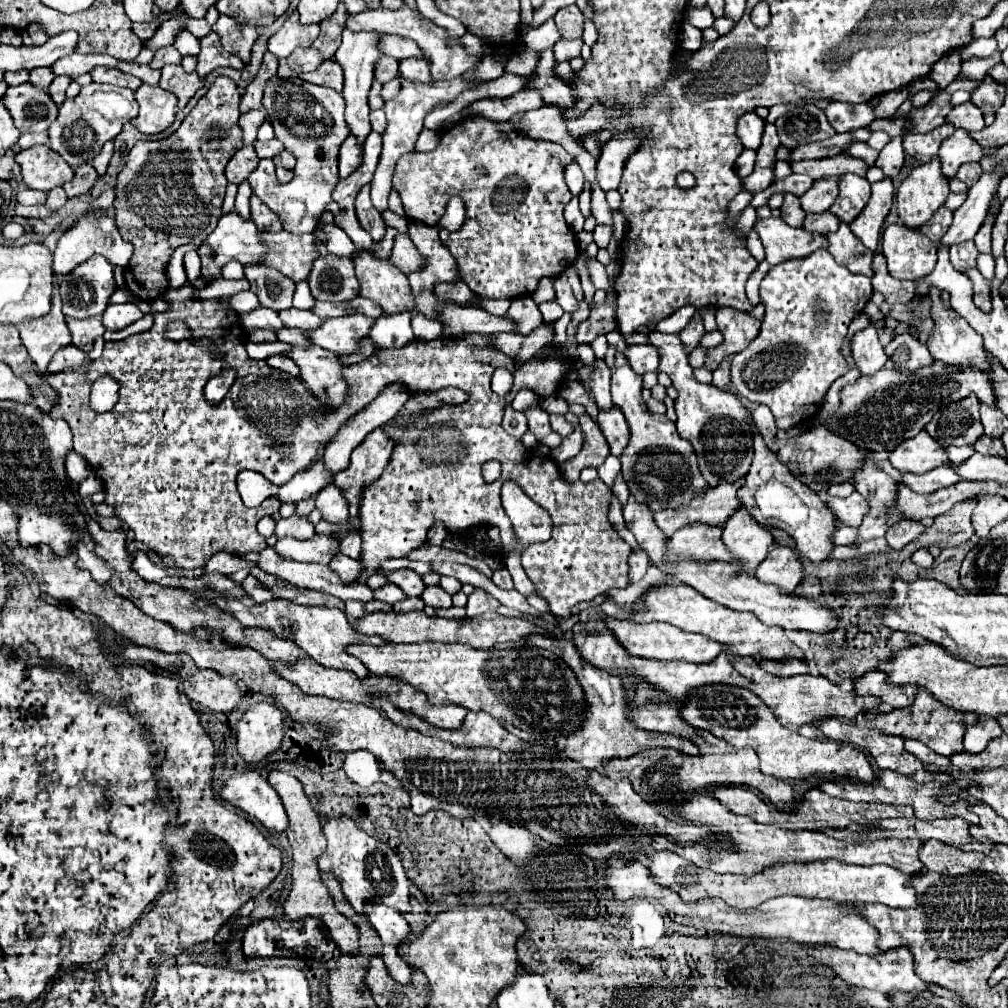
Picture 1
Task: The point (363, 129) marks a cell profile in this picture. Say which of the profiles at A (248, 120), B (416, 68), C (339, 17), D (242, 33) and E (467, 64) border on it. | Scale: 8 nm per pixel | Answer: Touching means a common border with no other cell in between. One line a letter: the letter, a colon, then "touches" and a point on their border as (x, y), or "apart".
A: apart
B: apart
C: touches (339, 44)
D: apart
E: touches (365, 30)

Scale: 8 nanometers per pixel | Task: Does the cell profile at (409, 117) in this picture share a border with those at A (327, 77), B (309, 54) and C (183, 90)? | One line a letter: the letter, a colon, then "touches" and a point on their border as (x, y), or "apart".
A: apart
B: apart
C: apart

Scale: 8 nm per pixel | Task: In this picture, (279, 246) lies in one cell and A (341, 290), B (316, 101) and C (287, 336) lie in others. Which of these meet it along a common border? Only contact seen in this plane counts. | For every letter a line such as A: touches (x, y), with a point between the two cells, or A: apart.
A: touches (312, 266)
B: touches (296, 234)
C: apart

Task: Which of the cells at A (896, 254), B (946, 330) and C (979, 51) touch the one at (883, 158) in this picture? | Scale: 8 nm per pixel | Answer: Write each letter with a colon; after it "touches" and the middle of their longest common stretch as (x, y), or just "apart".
A: apart
B: apart
C: apart

